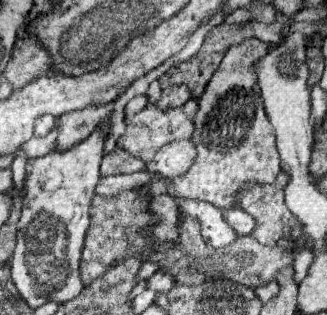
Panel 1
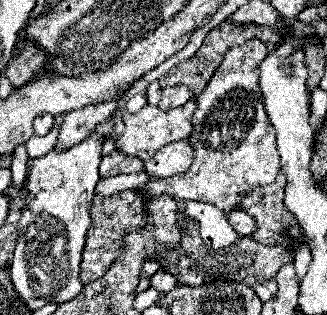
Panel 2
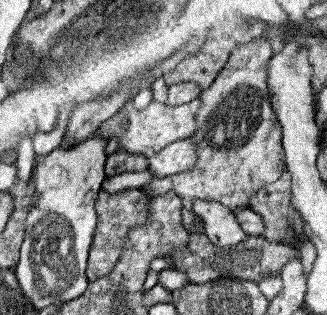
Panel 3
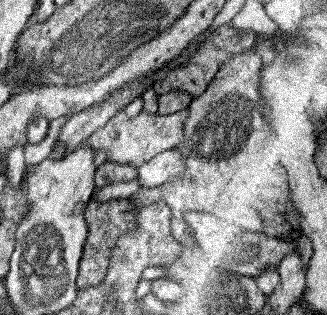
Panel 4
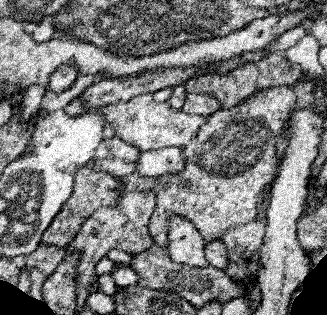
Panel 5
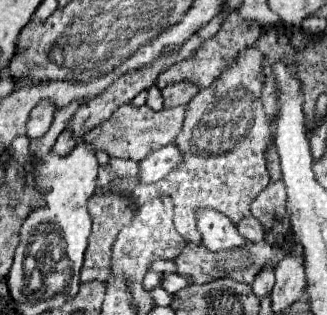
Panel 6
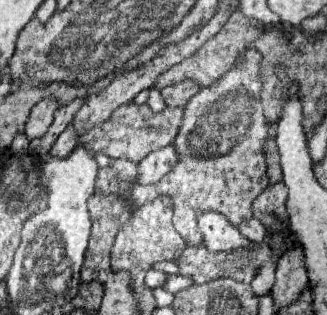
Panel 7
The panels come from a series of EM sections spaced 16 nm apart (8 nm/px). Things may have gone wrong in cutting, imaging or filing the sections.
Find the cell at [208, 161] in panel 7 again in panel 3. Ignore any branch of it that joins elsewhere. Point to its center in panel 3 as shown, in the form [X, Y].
[240, 142]

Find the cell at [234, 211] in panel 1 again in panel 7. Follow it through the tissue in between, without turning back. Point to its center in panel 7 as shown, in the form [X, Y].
[253, 229]

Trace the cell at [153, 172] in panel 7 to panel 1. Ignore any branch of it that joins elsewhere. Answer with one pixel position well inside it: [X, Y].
[174, 160]

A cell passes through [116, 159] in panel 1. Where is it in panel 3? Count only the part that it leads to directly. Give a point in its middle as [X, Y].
[120, 162]

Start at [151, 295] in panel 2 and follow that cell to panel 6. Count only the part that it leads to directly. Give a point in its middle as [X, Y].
[161, 298]

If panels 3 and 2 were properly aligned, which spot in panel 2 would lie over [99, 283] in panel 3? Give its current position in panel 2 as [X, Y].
[93, 286]

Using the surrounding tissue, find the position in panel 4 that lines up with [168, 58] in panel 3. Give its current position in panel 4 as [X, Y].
[159, 70]

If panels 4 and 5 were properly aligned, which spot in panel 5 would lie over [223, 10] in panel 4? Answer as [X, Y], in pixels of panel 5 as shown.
[280, 38]

